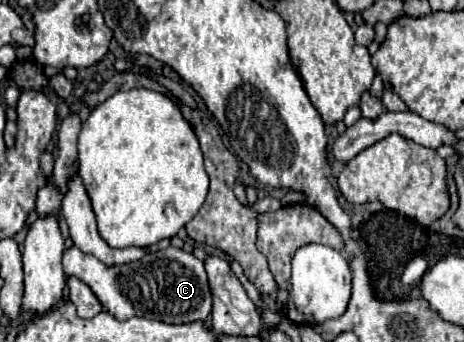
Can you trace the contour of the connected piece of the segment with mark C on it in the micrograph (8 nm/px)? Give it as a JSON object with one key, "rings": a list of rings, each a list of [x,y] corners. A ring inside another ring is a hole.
{"rings":[[[76,246],[64,252],[62,264],[66,276],[76,276],[82,282],[86,282],[98,296],[102,306],[118,320],[128,320],[132,316],[158,320],[160,316],[164,316],[168,324],[178,324],[178,320],[180,324],[188,324],[198,320],[204,322],[212,310],[212,298],[208,290],[204,264],[194,254],[186,254],[172,246],[156,254],[156,274],[154,264],[148,264],[146,260],[122,266],[104,266],[100,260],[96,260],[90,254],[84,254]],[[144,270],[146,270],[146,282],[144,282]],[[152,286],[156,288],[156,292],[152,292]]]}

